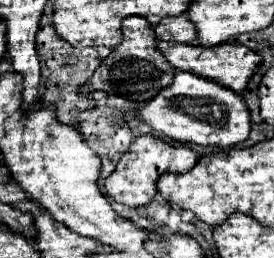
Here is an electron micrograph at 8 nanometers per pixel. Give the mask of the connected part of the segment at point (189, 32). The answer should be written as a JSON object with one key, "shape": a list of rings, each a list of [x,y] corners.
{"shape":[[[173,16],[163,20],[159,26],[155,26],[157,38],[165,42],[183,42],[183,44],[195,44],[197,42],[197,30],[187,16]]]}

